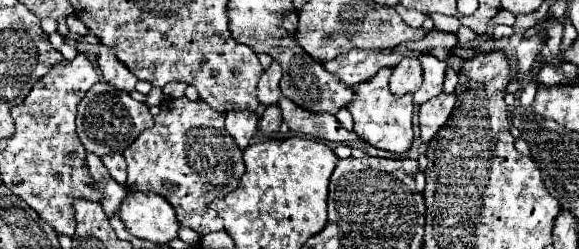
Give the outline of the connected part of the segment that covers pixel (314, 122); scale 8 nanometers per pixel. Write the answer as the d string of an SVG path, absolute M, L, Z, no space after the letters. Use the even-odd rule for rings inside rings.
M281 97L277 101L277 107L281 109L283 121L295 133L309 135L315 139L327 139L327 141L335 141L335 143L357 141L357 135L353 131L343 129L333 115L327 115L327 113L315 115L315 113L303 111L297 105L293 105L293 101L287 101L285 97Z

